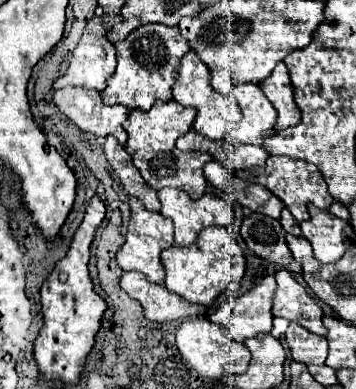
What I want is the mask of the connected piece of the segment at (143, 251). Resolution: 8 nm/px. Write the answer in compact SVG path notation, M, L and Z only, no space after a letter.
M130 197L130 209L132 209L132 219L130 219L130 225L128 225L126 241L120 249L120 253L116 255L116 263L124 271L144 273L150 283L164 283L164 267L160 265L160 253L166 247L174 245L174 225L170 223L170 219L162 217L160 213L146 211L144 205L134 197Z

